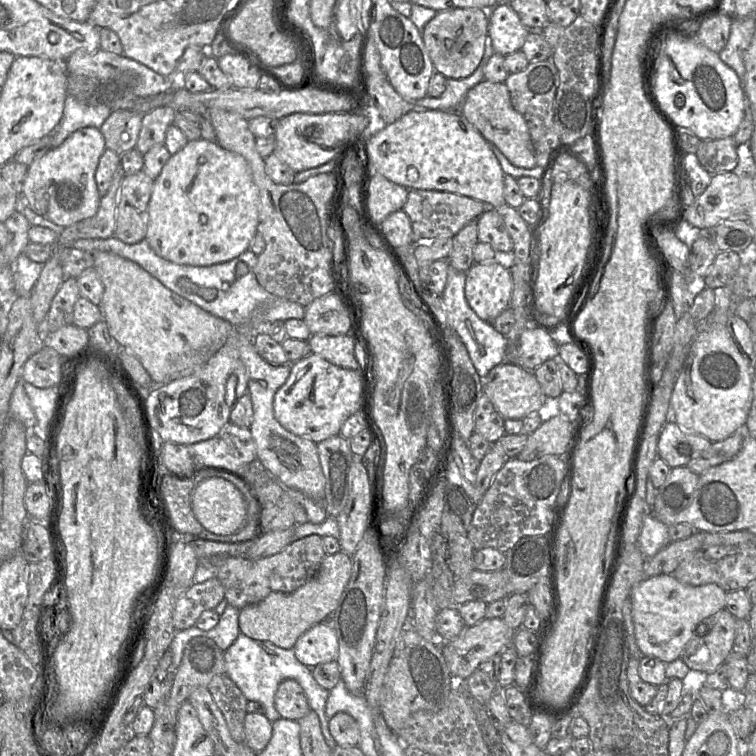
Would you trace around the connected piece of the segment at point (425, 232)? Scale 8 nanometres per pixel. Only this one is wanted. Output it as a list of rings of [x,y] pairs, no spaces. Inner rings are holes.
[[[408,190],[407,200],[402,209],[409,217],[412,227],[412,243],[416,246],[434,238],[453,238],[471,220],[477,220],[487,207],[481,201],[455,193]]]

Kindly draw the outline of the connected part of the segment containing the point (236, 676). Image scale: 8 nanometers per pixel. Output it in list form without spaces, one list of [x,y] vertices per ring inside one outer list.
[[[239,633],[235,642],[224,653],[224,665],[225,674],[238,686],[248,701],[258,702],[264,707],[265,716],[271,722],[281,717],[274,703],[275,693],[279,684],[285,679],[297,681],[304,690],[310,708],[318,715],[321,731],[327,745],[331,748],[337,747],[329,731],[325,715],[329,691],[316,682],[311,668],[297,660],[293,649],[283,649],[270,641],[254,640],[243,633]]]

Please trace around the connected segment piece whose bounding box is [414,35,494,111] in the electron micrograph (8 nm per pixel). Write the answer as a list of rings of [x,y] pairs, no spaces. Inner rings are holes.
[[[487,35],[484,54],[476,70],[468,77],[462,79],[446,79],[446,88],[439,97],[432,98],[425,96],[414,103],[414,109],[458,111],[467,92],[476,84],[484,80],[483,67],[493,53]]]

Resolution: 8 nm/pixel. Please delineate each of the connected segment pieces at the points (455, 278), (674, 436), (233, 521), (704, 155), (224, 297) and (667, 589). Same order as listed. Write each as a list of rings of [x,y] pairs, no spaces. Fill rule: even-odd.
[[[448,264],[447,281],[442,293],[447,314],[446,323],[443,326],[450,327],[458,334],[466,346],[478,375],[485,377],[492,368],[505,362],[508,340],[493,327],[491,322],[479,318],[469,306],[465,297],[465,280],[466,272],[459,271]]]
[[[673,420],[664,425],[657,444],[658,456],[672,468],[685,467],[707,450],[711,441],[707,438],[684,432]]]
[[[208,474],[194,479],[201,477],[191,493],[191,508],[195,518],[204,530],[216,535],[236,533],[243,527],[246,519],[247,509],[243,495],[228,479]]]
[[[733,137],[704,140],[695,155],[700,165],[711,175],[733,172],[738,163],[737,145]]]
[[[115,236],[109,237],[107,239],[99,239],[99,238],[78,239],[74,241],[71,244],[71,246],[65,246],[65,247],[72,247],[75,249],[81,249],[88,252],[94,252],[94,251],[111,252],[128,260],[131,260],[133,262],[136,262],[142,268],[144,268],[148,273],[150,273],[152,276],[157,278],[165,287],[167,287],[171,291],[191,301],[192,303],[196,304],[198,307],[209,312],[210,314],[230,322],[238,329],[256,331],[260,329],[260,326],[264,326],[266,323],[275,320],[285,321],[287,319],[303,319],[305,315],[305,308],[302,305],[294,301],[289,301],[277,297],[269,293],[259,284],[254,273],[254,268],[257,265],[258,255],[253,253],[251,249],[246,250],[245,252],[243,252],[238,257],[232,260],[223,263],[214,264],[211,266],[191,266],[191,265],[182,265],[182,264],[173,263],[169,260],[160,257],[150,247],[150,245],[145,240],[145,238],[142,241],[135,244],[124,243]],[[239,262],[244,262],[248,266],[248,272],[244,276],[236,275],[235,268]]]
[[[672,574],[645,577],[631,591],[631,616],[636,643],[644,656],[654,656],[665,664],[680,658],[686,644],[696,635],[697,626],[726,606],[726,591],[716,584],[691,586],[679,582]]]

